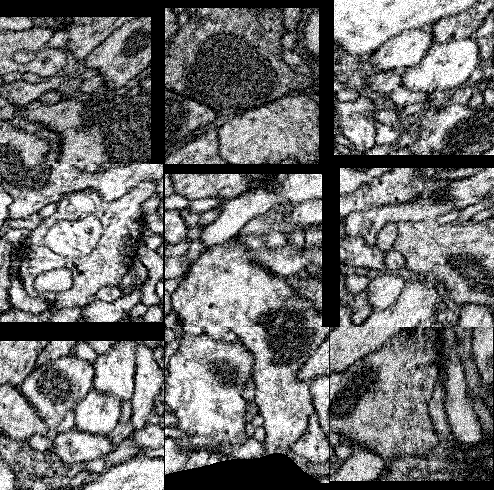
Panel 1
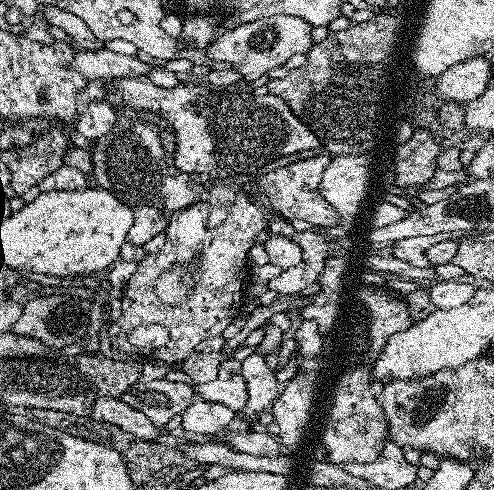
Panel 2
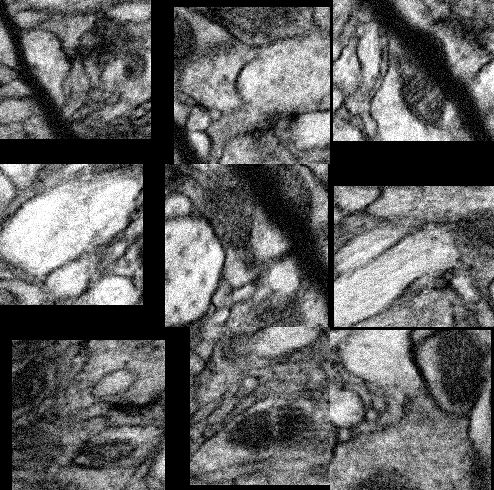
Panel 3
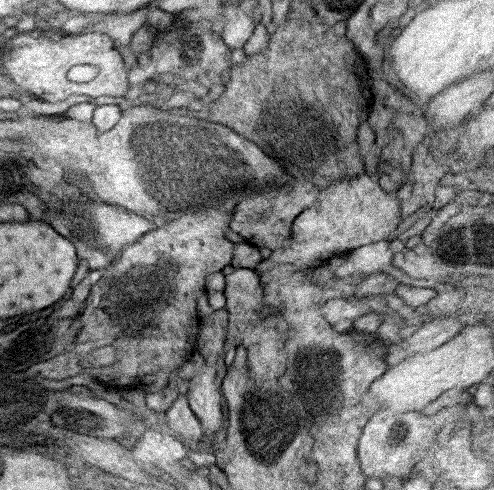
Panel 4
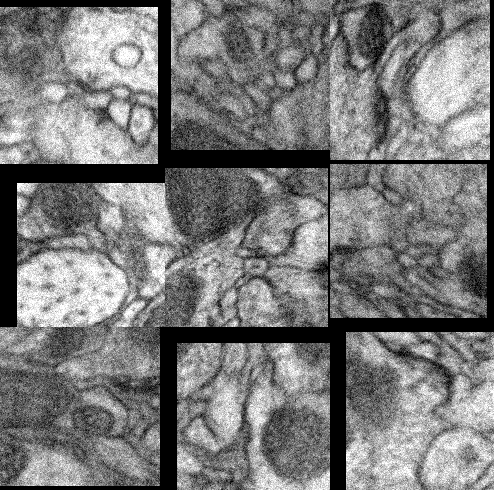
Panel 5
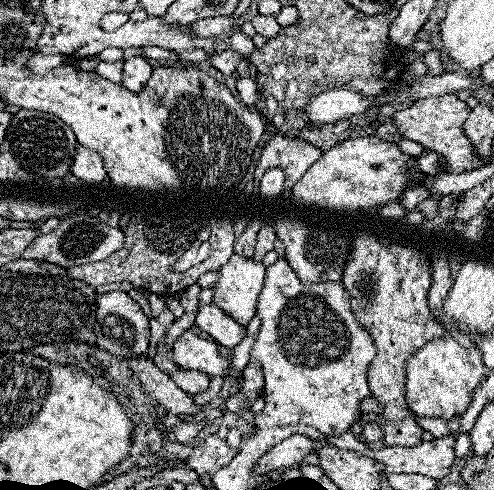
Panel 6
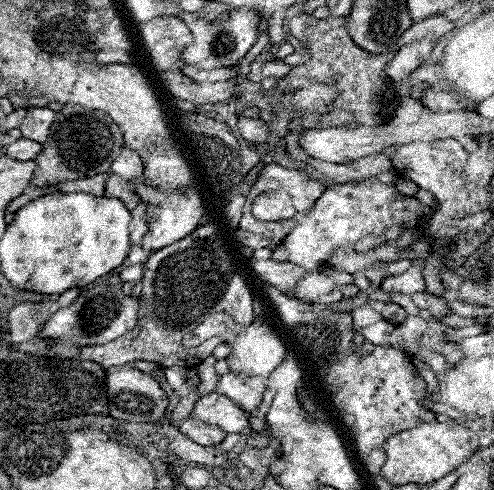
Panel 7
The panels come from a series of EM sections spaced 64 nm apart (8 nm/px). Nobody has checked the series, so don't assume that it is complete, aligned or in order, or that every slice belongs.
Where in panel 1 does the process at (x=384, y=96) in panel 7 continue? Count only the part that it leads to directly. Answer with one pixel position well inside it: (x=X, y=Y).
(x=230, y=56)

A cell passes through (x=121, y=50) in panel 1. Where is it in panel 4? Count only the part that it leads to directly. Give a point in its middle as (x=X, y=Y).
(x=188, y=52)

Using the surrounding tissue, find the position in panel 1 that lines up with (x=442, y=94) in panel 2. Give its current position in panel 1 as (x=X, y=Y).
(x=387, y=60)

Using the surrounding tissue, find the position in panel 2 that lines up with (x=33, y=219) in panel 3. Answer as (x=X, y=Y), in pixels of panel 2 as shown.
(x=438, y=4)

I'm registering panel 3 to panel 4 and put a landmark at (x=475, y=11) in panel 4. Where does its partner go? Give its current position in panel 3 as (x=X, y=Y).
(x=84, y=189)

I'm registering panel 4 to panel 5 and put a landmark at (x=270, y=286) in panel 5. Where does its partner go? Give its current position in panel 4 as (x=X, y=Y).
(x=261, y=281)

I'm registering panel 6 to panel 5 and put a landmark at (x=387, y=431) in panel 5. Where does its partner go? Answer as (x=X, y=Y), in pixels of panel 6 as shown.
(x=378, y=340)

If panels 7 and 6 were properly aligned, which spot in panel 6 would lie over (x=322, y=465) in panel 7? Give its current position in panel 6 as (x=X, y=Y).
(x=303, y=404)

